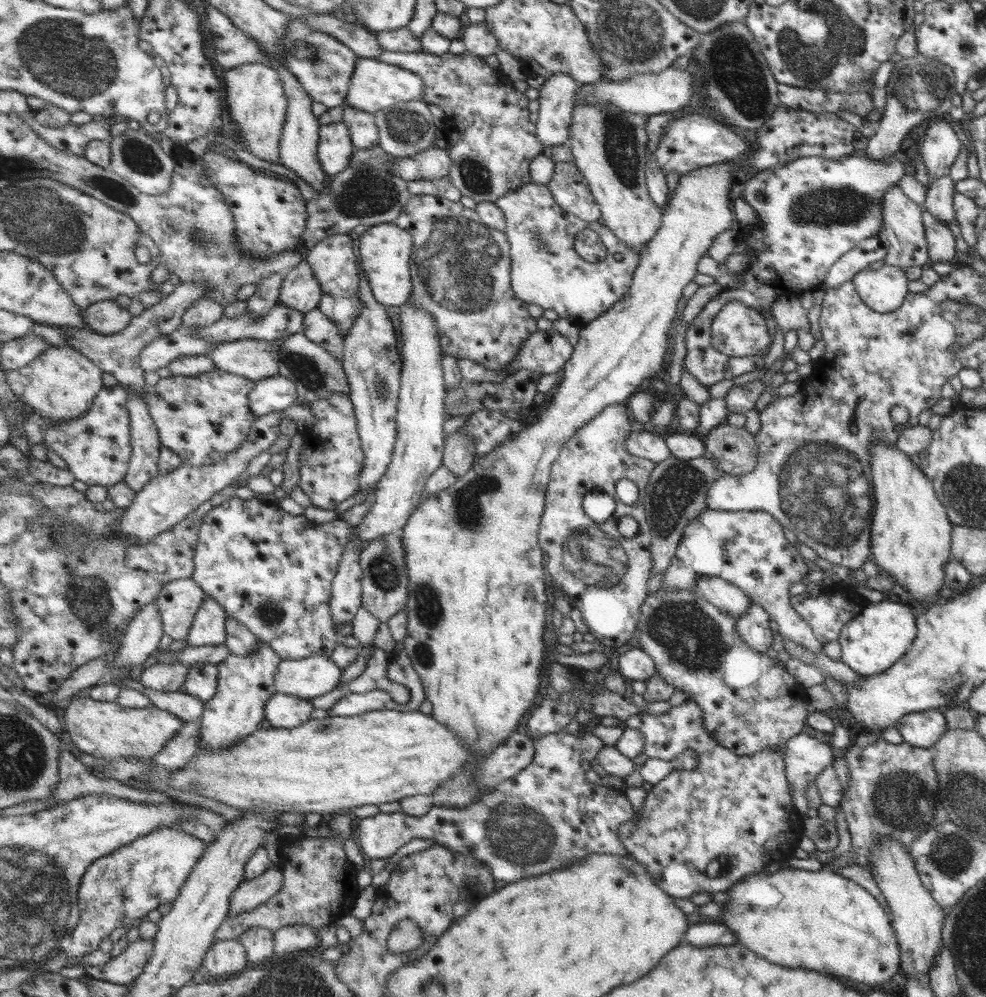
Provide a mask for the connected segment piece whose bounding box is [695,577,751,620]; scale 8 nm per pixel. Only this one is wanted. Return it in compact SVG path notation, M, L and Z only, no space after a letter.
M719 577L699 578L695 582L695 592L733 620L741 618L751 605L741 590L723 582Z

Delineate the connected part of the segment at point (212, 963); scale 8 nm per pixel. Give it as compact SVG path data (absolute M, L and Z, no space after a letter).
M239 939L216 941L204 959L203 965L209 974L218 979L235 977L245 971L250 961Z

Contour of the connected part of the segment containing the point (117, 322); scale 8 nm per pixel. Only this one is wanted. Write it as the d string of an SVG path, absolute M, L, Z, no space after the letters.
M113 300L96 302L84 314L88 329L105 335L120 333L132 324L133 319L128 309L122 308Z

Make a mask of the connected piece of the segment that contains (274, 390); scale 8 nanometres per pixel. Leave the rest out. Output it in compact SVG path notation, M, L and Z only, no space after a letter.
M279 374L259 381L256 389L249 396L253 402L253 411L263 416L277 411L284 411L297 402L297 386L291 379Z

